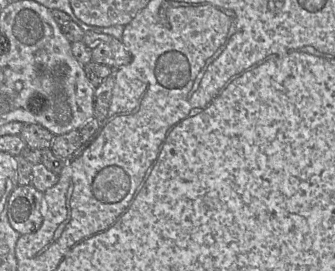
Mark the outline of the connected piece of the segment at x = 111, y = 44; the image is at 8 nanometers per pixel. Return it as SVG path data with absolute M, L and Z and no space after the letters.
M86 31L82 42L91 53L92 61L113 69L127 65L132 60L130 51L112 35Z

